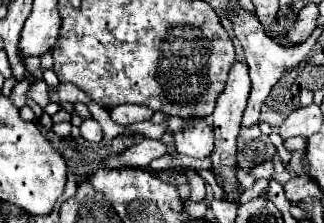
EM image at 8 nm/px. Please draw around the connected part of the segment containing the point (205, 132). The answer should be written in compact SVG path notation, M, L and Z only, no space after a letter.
M189 118L191 126L175 132L177 152L193 158L207 158L213 150L213 128L207 118Z

